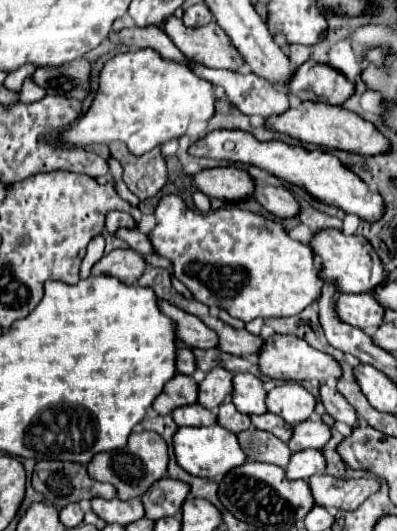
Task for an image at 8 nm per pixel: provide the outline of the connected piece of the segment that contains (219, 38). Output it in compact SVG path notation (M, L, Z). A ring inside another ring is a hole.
M170 16L170 20L164 24L164 32L186 58L196 58L208 68L238 72L242 66L246 66L240 52L232 46L230 38L226 32L222 32L222 28L218 28L216 22L194 30L186 28L176 16Z

